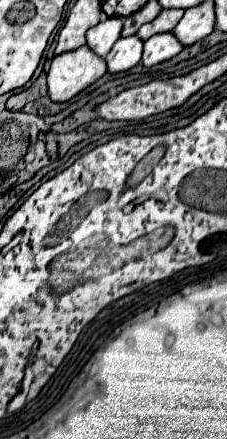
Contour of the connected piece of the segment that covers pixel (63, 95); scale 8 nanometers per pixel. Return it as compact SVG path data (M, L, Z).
M87 44L75 52L57 54L47 72L49 96L55 102L67 102L97 78L101 78L105 72L105 60L89 52Z

